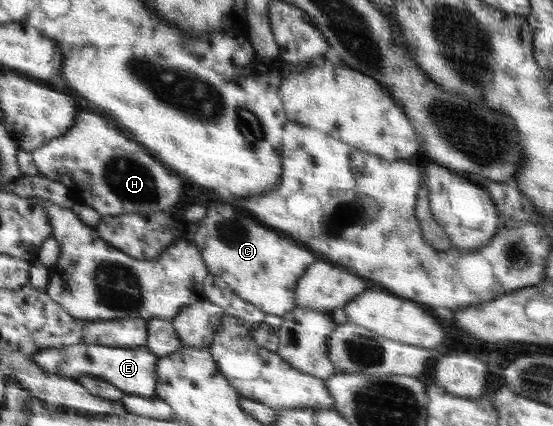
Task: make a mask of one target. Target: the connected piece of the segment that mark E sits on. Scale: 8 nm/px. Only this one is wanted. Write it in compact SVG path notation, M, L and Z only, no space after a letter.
M78 344L58 349L45 349L32 355L42 369L56 375L77 379L84 375L100 378L127 394L156 396L156 367L158 358L142 347L112 347Z

